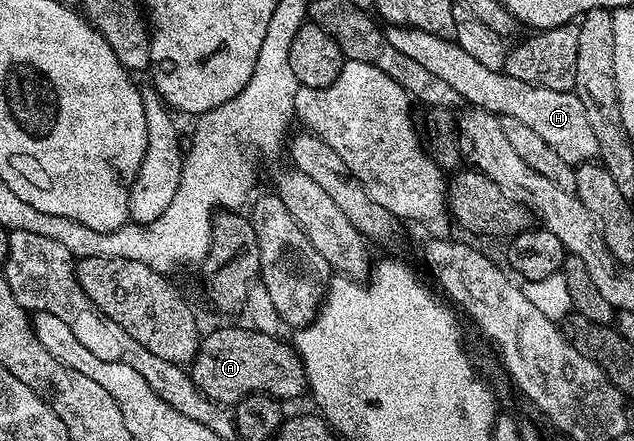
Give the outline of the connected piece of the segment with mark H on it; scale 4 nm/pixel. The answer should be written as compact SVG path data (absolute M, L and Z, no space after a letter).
M413 27L385 28L385 35L390 45L406 57L413 58L434 77L446 81L446 85L454 85L458 89L461 100L473 108L489 111L492 115L505 115L522 121L522 125L530 125L562 161L573 165L591 163L600 154L598 141L594 138L594 128L586 118L586 109L576 96L575 90L559 91L558 89L542 89L542 85L526 85L526 81L518 81L518 77L510 77L503 71L486 69L486 65L474 61L466 49L462 49L452 39L440 38L436 34Z

